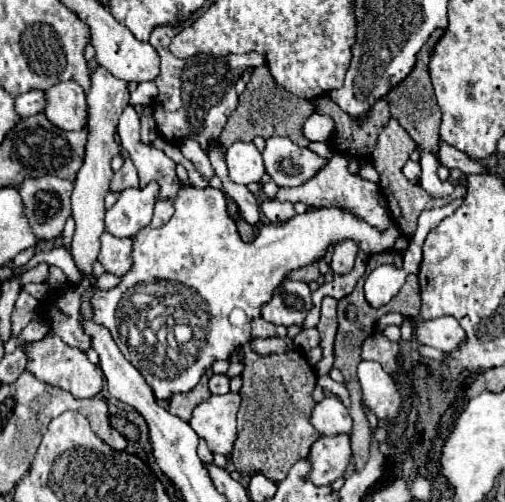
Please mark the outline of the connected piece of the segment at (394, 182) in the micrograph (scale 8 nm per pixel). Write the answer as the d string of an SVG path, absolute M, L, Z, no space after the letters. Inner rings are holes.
M389 120L389 124L379 132L379 140L377 140L377 150L371 154L371 160L373 160L373 166L377 168L377 172L381 174L381 182L379 182L379 188L381 188L381 194L387 198L389 202L389 214L393 218L393 222L397 224L397 228L407 236L411 238L415 228L417 228L417 218L423 210L429 210L429 208L439 208L439 206L445 206L449 202L453 202L455 198L463 198L467 194L467 188L457 184L455 186L455 192L451 196L445 196L445 198L433 198L429 196L421 186L417 184L411 184L405 176L403 176L403 166L405 162L409 160L411 152L417 148L415 140L405 132L405 128L401 128L401 124L397 120Z

